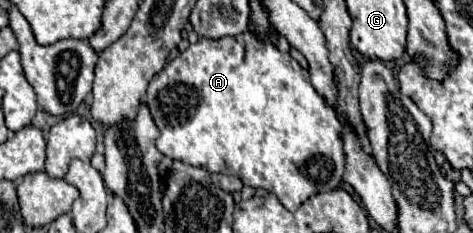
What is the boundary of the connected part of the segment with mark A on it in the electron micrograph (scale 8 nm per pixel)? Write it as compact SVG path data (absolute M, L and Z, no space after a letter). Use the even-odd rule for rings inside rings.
M243 32L239 36L225 36L219 40L209 40L209 38L199 38L195 44L191 44L187 50L179 52L179 56L175 60L171 60L159 74L155 74L155 78L149 82L147 88L147 106L151 110L151 116L161 132L161 136L157 138L157 148L173 158L173 160L181 160L181 162L189 162L191 166L201 166L209 172L221 172L221 174L231 174L237 176L243 184L251 186L251 188L265 188L271 190L273 186L273 194L279 198L279 202L295 212L303 202L307 202L311 196L319 194L319 192L333 192L339 190L343 184L343 174L345 174L345 150L343 150L343 126L337 118L337 112L333 110L333 106L329 106L325 102L325 98L311 86L309 82L309 72L303 70L299 66L299 62L295 58L291 58L287 52L277 50L277 46L269 40L259 40L253 32Z

